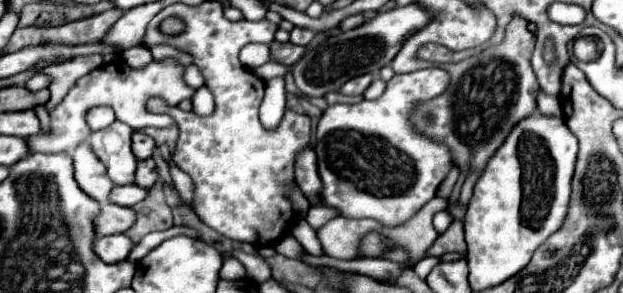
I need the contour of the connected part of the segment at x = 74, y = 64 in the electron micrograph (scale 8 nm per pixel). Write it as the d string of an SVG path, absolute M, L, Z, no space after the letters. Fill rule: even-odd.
M101 55L73 57L69 61L63 61L63 63L57 63L57 65L47 65L47 69L41 69L39 75L47 75L51 79L51 83L49 83L51 99L47 101L47 111L51 111L53 105L57 105L65 97L67 89L79 77L91 73L97 67L101 67Z

